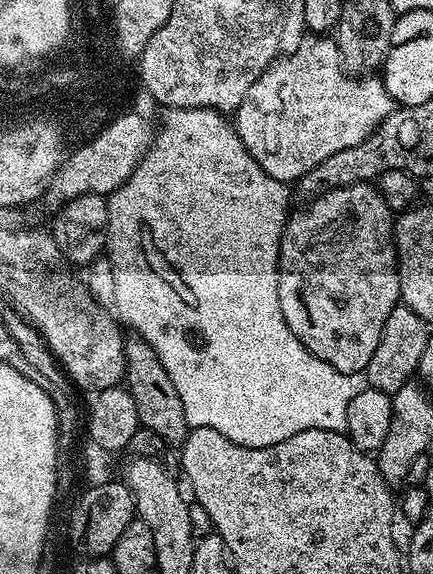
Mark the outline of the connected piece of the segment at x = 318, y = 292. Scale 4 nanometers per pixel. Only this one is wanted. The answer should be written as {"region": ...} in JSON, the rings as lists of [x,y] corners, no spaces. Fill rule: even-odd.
{"region":[[[350,183],[345,187],[330,187],[317,195],[301,211],[293,210],[288,222],[284,224],[284,232],[280,238],[280,272],[278,273],[278,305],[282,317],[286,317],[286,325],[290,325],[290,333],[306,345],[314,357],[326,361],[326,365],[334,365],[342,373],[367,372],[370,357],[374,357],[374,349],[378,349],[378,337],[382,337],[382,325],[386,325],[386,317],[401,302],[400,270],[396,267],[396,244],[394,242],[394,213],[388,208],[379,186],[367,183]]]}

